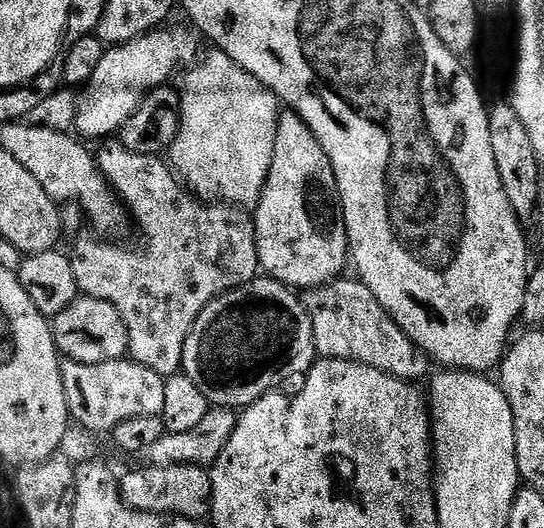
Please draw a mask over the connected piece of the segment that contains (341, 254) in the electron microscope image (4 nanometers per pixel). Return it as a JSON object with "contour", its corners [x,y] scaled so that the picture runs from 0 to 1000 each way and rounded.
{"contour":[[[544,214],[513,216],[502,309],[476,386],[467,390],[465,417],[478,511],[529,547],[588,547],[618,530],[636,502],[640,508],[638,432],[605,294]]]}

